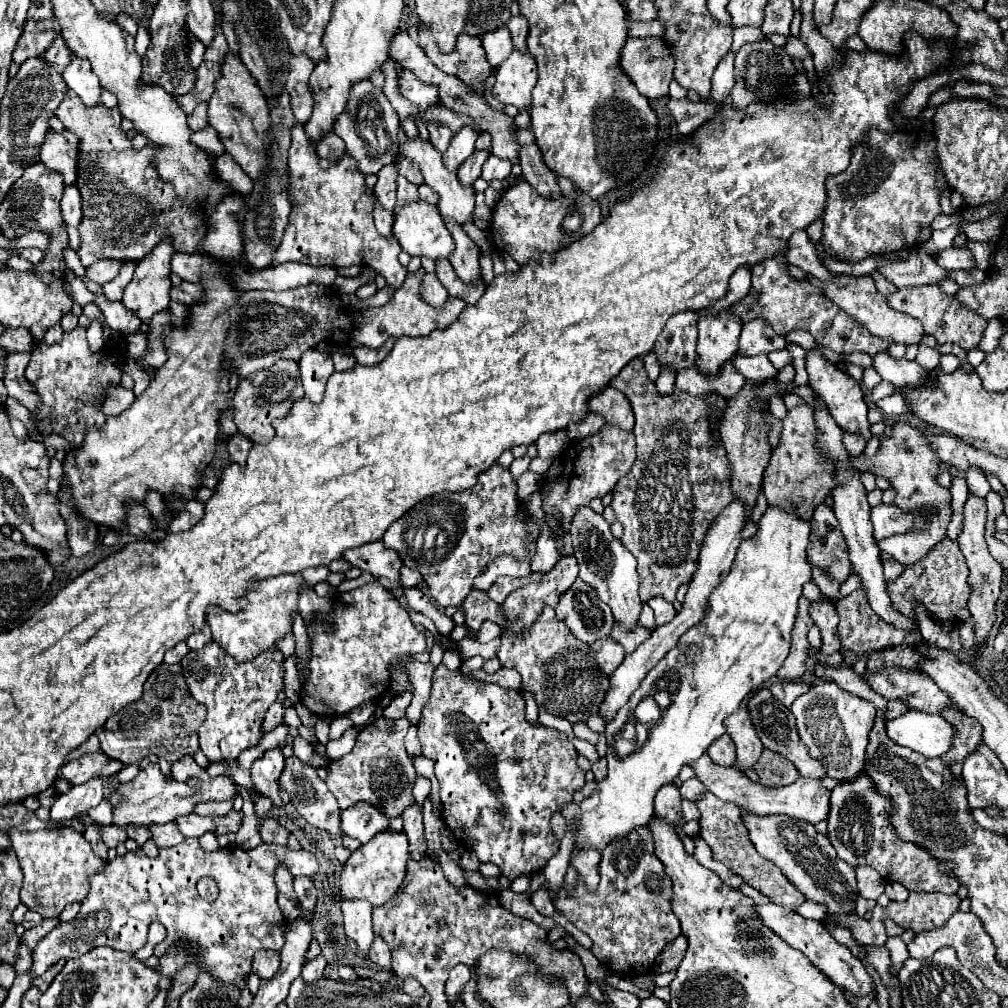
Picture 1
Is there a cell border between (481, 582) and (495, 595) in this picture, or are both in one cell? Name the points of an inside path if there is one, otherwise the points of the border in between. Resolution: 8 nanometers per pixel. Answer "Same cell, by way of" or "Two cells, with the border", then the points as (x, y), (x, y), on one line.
Two cells, with the border (487, 592), (500, 577), (524, 578), (532, 573)

